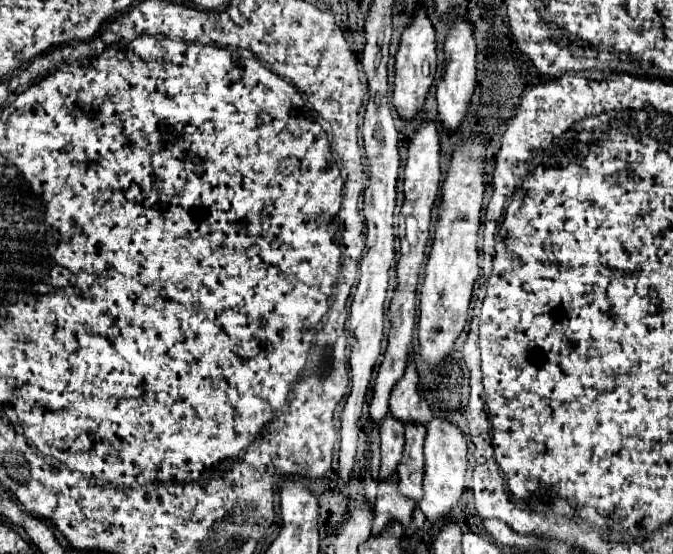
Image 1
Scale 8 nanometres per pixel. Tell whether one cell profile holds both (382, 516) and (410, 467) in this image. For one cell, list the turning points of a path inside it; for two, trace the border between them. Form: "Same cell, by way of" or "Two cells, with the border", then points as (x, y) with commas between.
Two cells, with the border (396, 473), (398, 473), (399, 475), (399, 492), (401, 494), (404, 494), (404, 497), (409, 497), (412, 498), (414, 501), (418, 501)

